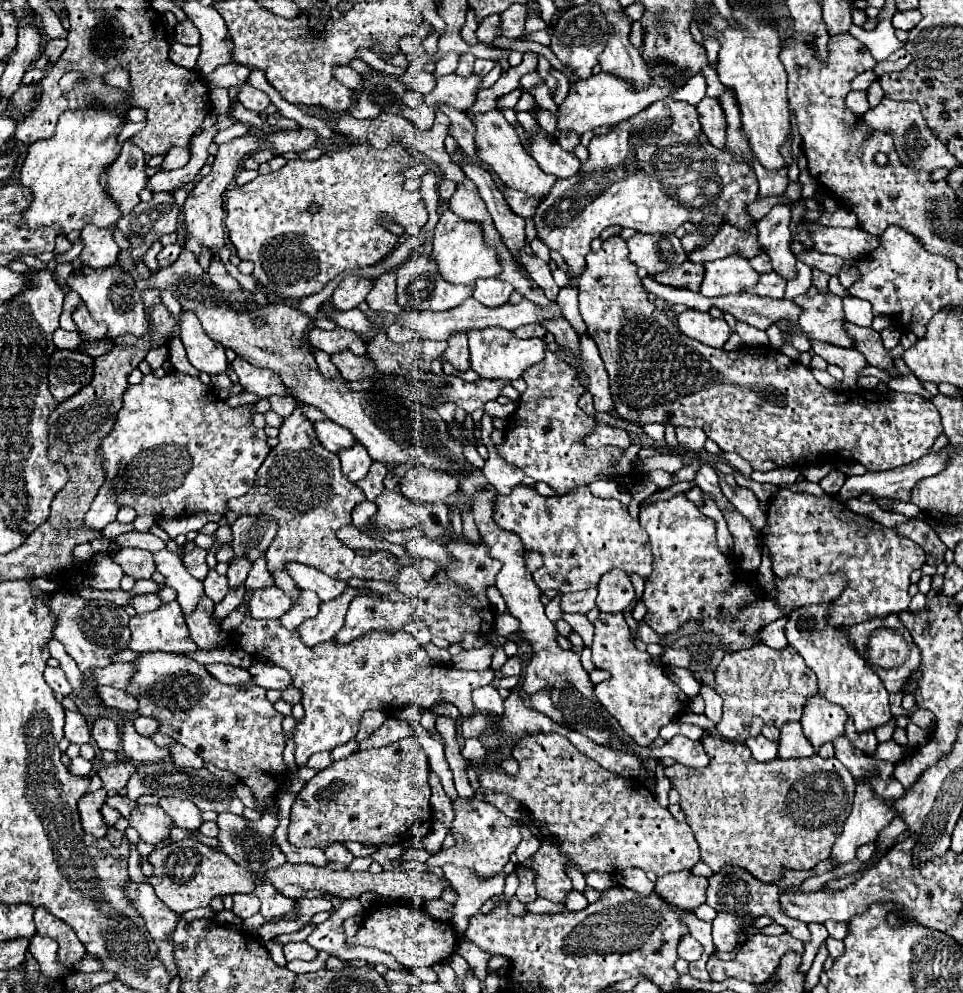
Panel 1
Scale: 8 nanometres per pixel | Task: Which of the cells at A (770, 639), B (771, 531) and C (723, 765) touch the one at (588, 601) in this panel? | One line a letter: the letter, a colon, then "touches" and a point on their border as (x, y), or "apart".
A: apart
B: apart
C: apart

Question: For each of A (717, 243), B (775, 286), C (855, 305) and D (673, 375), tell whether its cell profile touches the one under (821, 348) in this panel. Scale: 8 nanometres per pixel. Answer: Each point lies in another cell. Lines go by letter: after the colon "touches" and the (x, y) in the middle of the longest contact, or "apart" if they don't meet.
A: apart
B: apart
C: apart
D: touches (849, 391)

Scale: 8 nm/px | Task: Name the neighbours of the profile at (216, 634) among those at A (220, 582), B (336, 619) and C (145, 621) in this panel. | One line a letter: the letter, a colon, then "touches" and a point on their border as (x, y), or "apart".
A: touches (210, 599)
B: apart
C: touches (189, 633)

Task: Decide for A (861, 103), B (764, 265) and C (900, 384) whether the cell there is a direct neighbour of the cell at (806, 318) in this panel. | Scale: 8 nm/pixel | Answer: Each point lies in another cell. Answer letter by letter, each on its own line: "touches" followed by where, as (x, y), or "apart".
A: apart
B: apart
C: apart

